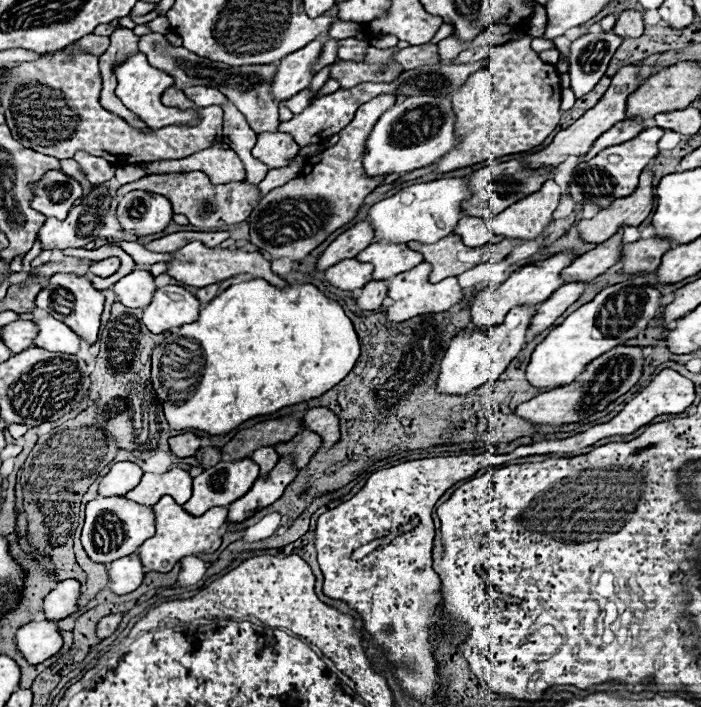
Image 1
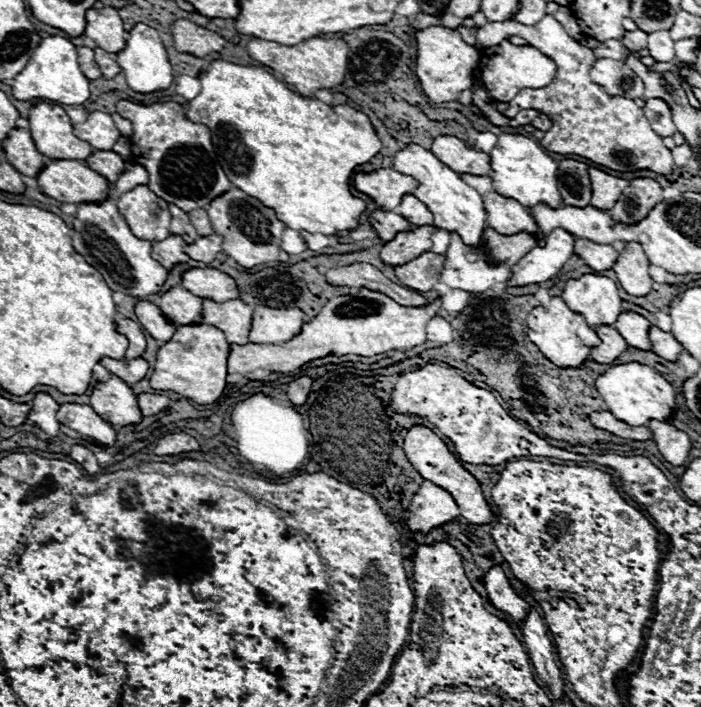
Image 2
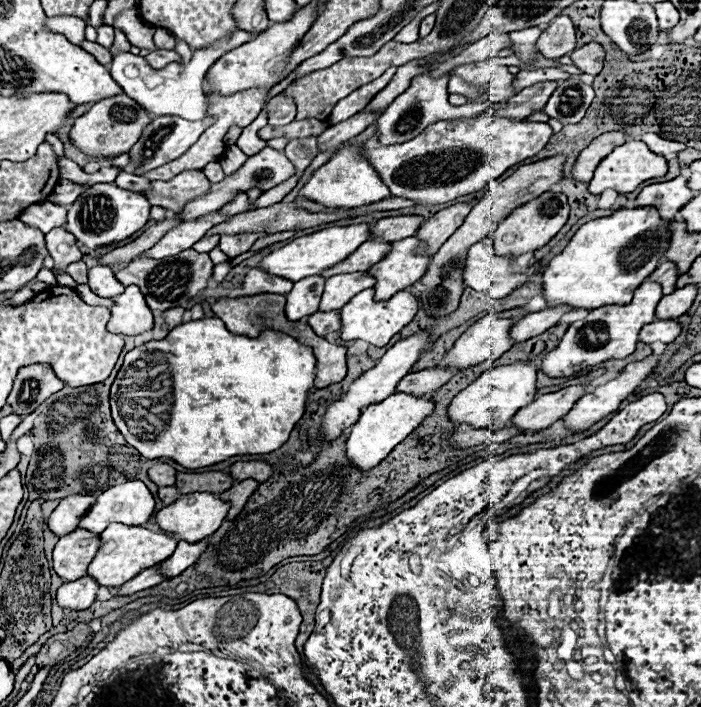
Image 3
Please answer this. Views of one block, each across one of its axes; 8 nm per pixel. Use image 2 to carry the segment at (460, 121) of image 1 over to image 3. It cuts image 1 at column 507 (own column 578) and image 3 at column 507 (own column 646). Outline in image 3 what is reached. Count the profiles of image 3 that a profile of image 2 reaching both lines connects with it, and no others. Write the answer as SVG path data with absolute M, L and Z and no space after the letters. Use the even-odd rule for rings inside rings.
M482 114L464 120L440 120L408 142L366 148L362 156L372 164L372 168L376 168L378 176L394 196L444 204L486 188L490 180L502 176L510 166L536 156L550 136L550 126L542 122L512 122L494 116L484 118Z

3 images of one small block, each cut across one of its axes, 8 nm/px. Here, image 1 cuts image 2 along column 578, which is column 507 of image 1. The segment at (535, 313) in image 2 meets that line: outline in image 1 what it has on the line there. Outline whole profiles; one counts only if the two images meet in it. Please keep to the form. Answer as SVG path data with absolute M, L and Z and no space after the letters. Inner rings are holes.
M522 306L522 308L512 308L508 312L506 320L500 326L492 326L486 332L480 332L476 328L464 328L460 330L452 342L448 344L442 360L440 360L440 372L436 378L436 392L438 394L470 394L472 390L488 384L490 380L496 380L506 366L516 358L516 354L524 348L524 332L530 324L532 312L536 308L532 306Z

